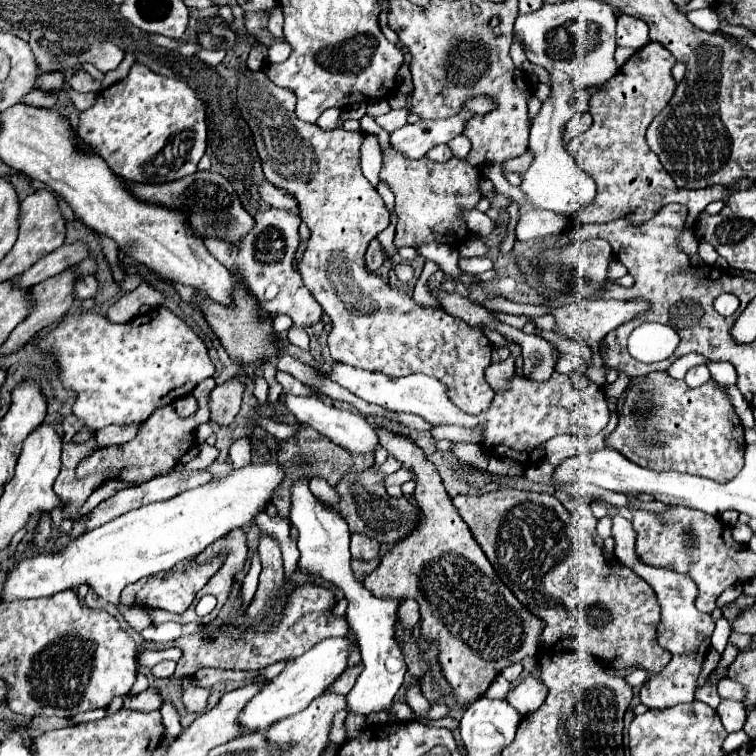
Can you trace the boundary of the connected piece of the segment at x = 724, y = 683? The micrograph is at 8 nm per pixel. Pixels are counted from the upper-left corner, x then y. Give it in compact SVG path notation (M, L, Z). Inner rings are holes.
M724 677L718 683L718 693L722 699L734 699L734 701L744 701L744 697L746 697L746 689L742 685L738 685L738 681L730 681L728 677Z

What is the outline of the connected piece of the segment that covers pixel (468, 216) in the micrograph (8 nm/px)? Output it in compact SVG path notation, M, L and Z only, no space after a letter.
M477 209L464 211L464 220L471 232L477 233L479 237L488 236L495 228L494 222Z

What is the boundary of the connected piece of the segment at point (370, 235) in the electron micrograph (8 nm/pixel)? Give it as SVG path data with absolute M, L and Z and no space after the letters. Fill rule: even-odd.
M244 71L238 79L238 105L240 105L240 111L242 111L242 117L244 121L248 123L252 135L254 135L254 141L256 141L256 149L258 149L258 155L262 159L262 169L264 169L264 177L278 189L294 195L300 203L300 217L302 221L308 225L308 229L312 231L310 235L310 241L298 261L298 271L302 275L302 281L304 285L310 289L312 297L322 305L322 309L328 313L330 321L332 323L332 330L330 331L330 337L328 337L328 347L330 355L334 361L338 363L346 363L346 365L354 365L358 369L368 369L368 371L378 371L378 373L386 373L386 375L394 375L394 377L400 377L400 375L410 375L410 373L426 373L430 377L436 377L440 379L442 383L448 385L448 391L450 391L450 397L452 401L466 413L482 413L482 409L490 409L490 401L494 399L494 391L492 387L488 385L486 377L484 377L484 369L490 365L490 351L492 351L492 345L490 341L484 337L484 333L480 329L474 329L470 325L466 325L462 319L456 319L452 315L448 315L444 309L426 309L426 307L420 307L416 305L408 295L400 293L398 289L392 289L384 279L380 279L378 275L374 273L368 273L366 265L364 265L364 253L366 253L366 247L368 243L380 233L384 231L388 225L390 225L390 213L380 197L380 193L374 189L374 185L362 175L362 169L360 169L360 149L362 149L362 143L366 139L364 133L358 133L358 131L346 131L342 127L338 129L332 129L332 131L324 131L320 129L316 123L304 123L296 117L294 109L296 109L296 97L294 93L290 93L290 89L282 89L282 87L276 87L262 71Z

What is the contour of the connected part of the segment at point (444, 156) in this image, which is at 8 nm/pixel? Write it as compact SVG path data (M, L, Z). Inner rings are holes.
M438 145L438 147L430 149L430 153L428 153L428 159L432 159L432 161L438 161L438 163L442 163L442 161L448 161L450 157L452 157L452 151L448 149L448 145Z

